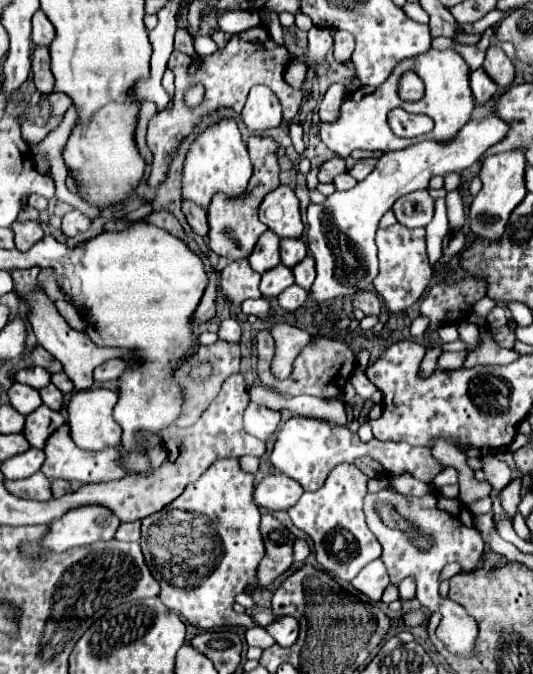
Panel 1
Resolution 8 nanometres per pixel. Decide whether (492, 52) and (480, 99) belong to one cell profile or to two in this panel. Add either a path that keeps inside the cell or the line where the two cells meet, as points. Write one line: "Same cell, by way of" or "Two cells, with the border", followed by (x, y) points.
Two cells, with the border (482, 68), (487, 72), (487, 75), (489, 75), (489, 77), (491, 77), (491, 79), (493, 79), (493, 81), (498, 85), (500, 91)

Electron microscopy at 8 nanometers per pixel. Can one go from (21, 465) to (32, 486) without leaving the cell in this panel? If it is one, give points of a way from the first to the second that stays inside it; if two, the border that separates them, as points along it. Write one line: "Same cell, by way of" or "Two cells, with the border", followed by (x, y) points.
Two cells, with the border (6, 480), (26, 479), (27, 477), (32, 477), (33, 475), (35, 475), (35, 473), (40, 472)

